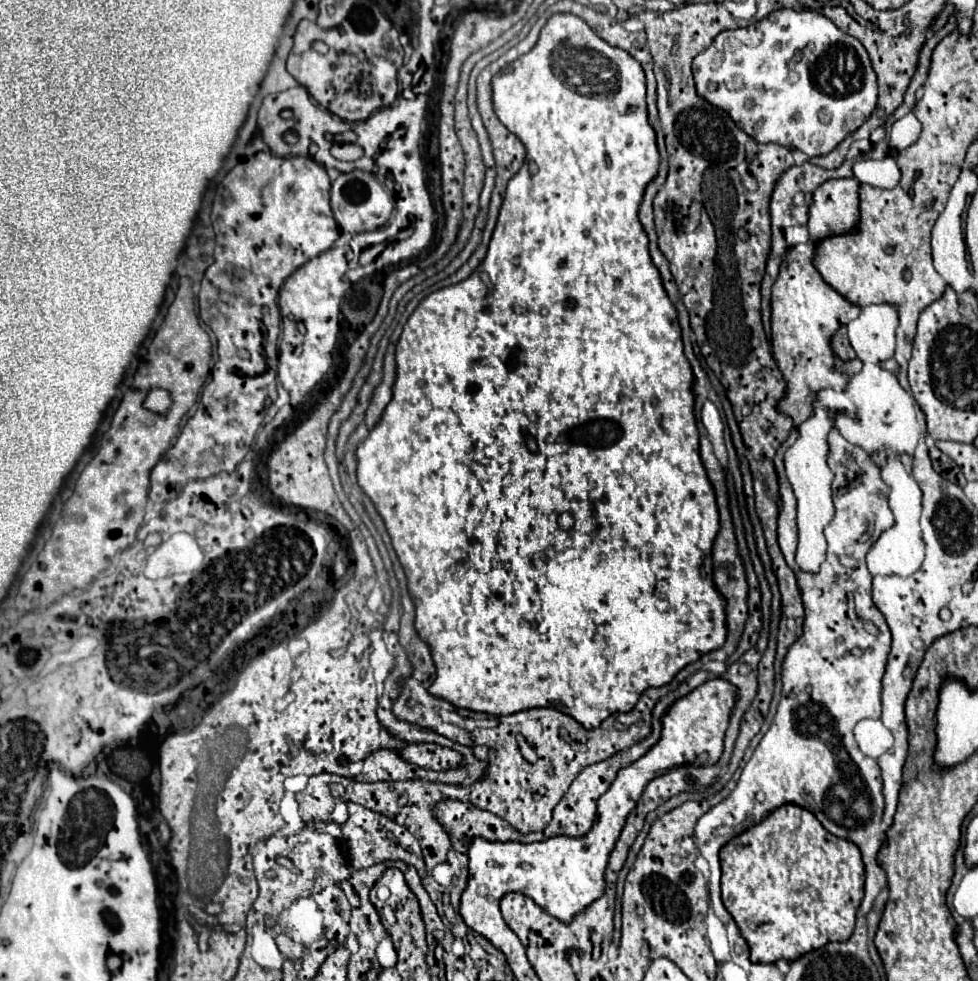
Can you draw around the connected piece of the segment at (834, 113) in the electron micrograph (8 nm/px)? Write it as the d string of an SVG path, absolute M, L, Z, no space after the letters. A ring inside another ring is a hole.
M781 7L781 9L773 11L773 13L769 13L765 19L757 21L757 23L751 23L751 25L739 27L739 29L721 31L713 39L713 43L693 59L693 79L695 79L695 87L697 87L699 97L703 97L711 105L727 111L729 117L735 121L735 125L743 133L747 133L749 137L757 139L759 143L777 143L777 145L783 145L787 149L799 149L799 151L803 151L809 157L827 155L829 151L833 151L849 133L859 129L869 119L873 107L877 105L877 75L873 71L873 65L871 65L871 59L869 59L865 47L861 45L859 39L847 35L831 19L827 19L825 15L821 15L821 13L817 13L813 9Z

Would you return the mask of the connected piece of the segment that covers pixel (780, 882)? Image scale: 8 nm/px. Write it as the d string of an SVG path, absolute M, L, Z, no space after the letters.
M781 805L777 807L775 811L771 811L761 823L749 827L747 831L735 835L729 843L725 843L721 847L721 853L719 853L719 859L721 859L721 869L723 869L723 875L721 875L721 899L723 899L723 905L725 909L731 913L731 917L735 919L743 939L747 941L749 949L751 949L751 961L753 963L775 963L779 959L785 959L785 961L795 961L799 959L801 955L813 951L813 949L819 949L823 947L825 943L829 941L847 941L855 929L855 915L857 915L857 909L859 909L859 903L863 899L863 861L861 861L861 853L857 849L855 843L847 841L847 839L841 839L841 837L835 837L831 835L829 831L823 829L823 825L815 819L815 815L799 805Z

